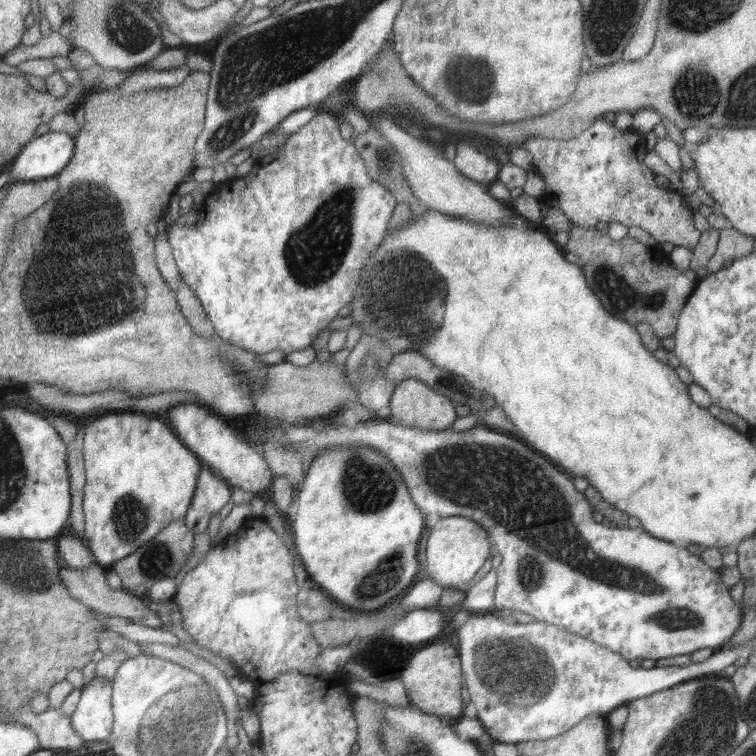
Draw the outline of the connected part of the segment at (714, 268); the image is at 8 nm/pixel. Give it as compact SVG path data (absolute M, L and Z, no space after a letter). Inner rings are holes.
M734 227L723 228L719 234L716 252L706 265L709 274L718 272L726 260L736 260L752 253L755 250L754 239L754 236L741 233Z

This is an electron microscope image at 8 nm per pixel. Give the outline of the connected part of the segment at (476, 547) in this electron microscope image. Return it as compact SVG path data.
M448 516L438 521L429 531L427 542L428 576L444 588L453 588L467 592L470 583L474 582L476 573L488 556L492 555L492 543L484 527L464 516Z

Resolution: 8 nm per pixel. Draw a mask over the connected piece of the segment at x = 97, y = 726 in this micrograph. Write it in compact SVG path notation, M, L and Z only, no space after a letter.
M97 675L83 688L83 698L73 716L84 740L108 740L116 728L115 680Z

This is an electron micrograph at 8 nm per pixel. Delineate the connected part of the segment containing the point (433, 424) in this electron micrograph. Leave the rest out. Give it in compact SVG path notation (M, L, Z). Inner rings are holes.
M416 378L398 385L391 404L393 420L408 427L444 430L459 418L449 397Z

